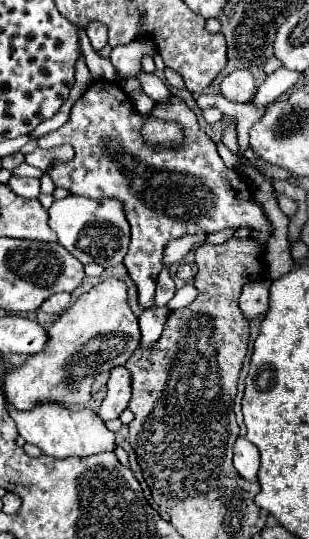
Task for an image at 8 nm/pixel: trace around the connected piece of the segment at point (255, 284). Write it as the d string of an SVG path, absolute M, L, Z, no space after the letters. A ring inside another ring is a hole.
M250 281L242 287L240 295L240 309L248 319L254 319L256 315L262 315L268 311L268 287L270 283L266 281Z

